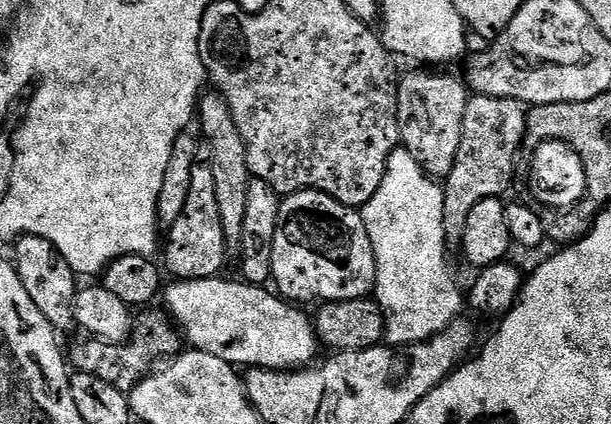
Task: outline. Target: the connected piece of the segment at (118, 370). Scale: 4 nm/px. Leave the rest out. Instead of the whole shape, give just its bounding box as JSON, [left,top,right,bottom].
[71,307,183,394]

